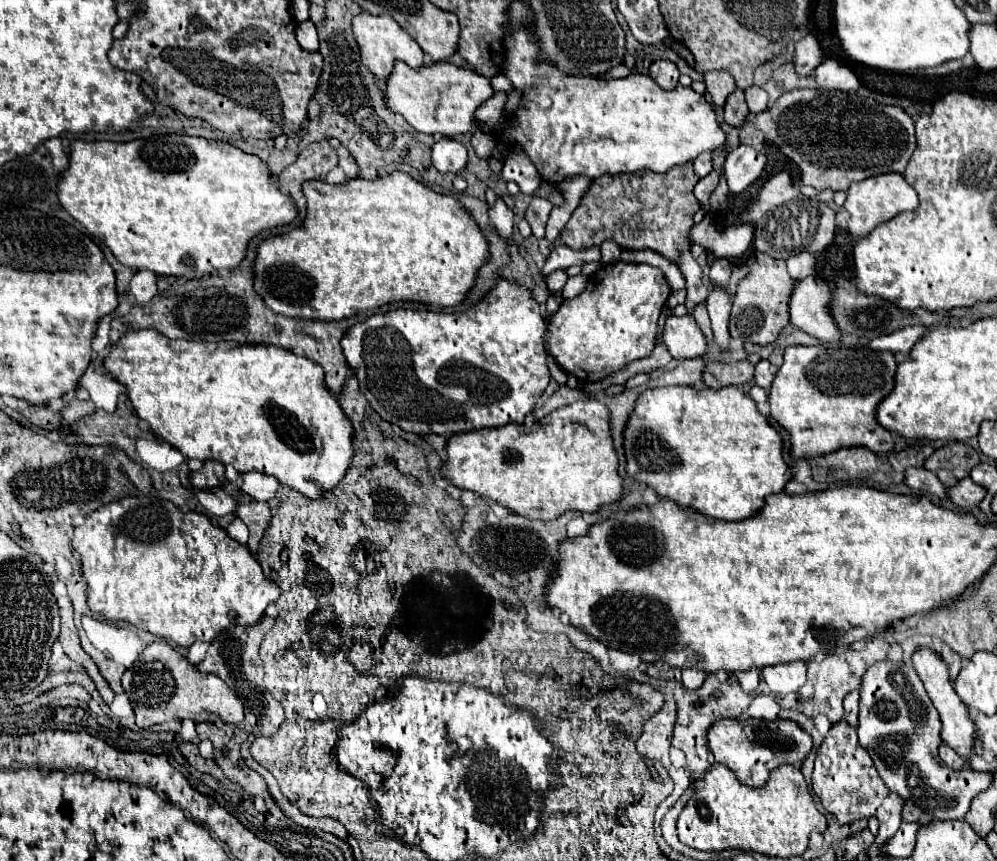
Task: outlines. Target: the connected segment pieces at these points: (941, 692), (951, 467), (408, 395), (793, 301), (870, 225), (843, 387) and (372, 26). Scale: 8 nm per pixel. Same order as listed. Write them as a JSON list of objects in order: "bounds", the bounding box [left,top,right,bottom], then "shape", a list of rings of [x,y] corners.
[{"bounds":[912,647,978,761],"shape":[[[918,647],[914,653],[912,653],[912,663],[916,667],[916,673],[920,677],[920,681],[924,683],[924,689],[928,693],[928,697],[932,699],[932,705],[936,707],[938,715],[940,715],[940,721],[942,721],[942,741],[946,745],[950,745],[964,761],[970,761],[972,755],[974,755],[974,741],[978,739],[978,731],[970,719],[970,713],[968,713],[968,707],[958,699],[954,687],[952,687],[952,681],[950,681],[950,671],[948,671],[948,665],[942,661],[942,657],[928,649],[928,647]]]},{"bounds":[924,443,980,487],"shape":[[[946,443],[936,449],[924,463],[928,471],[932,471],[946,487],[958,485],[960,479],[968,477],[970,471],[980,463],[980,453],[974,451],[966,443]]]},{"bounds":[340,277,550,437],"shape":[[[496,277],[496,285],[468,311],[434,313],[434,311],[414,311],[414,309],[392,309],[388,313],[370,315],[366,321],[352,325],[346,331],[346,335],[342,337],[340,343],[342,343],[344,357],[350,365],[350,369],[358,377],[360,391],[366,395],[366,399],[370,401],[374,411],[378,411],[378,415],[382,419],[386,419],[392,425],[398,425],[400,429],[404,429],[408,433],[426,435],[426,431],[428,431],[428,433],[450,437],[450,435],[462,433],[462,431],[474,431],[474,429],[484,429],[484,427],[500,427],[500,425],[508,425],[508,423],[524,423],[524,417],[530,411],[534,411],[538,399],[542,397],[542,393],[546,391],[546,387],[550,383],[550,371],[546,367],[546,351],[544,351],[544,345],[542,345],[544,333],[546,333],[546,323],[542,319],[538,303],[532,299],[528,287],[518,285],[516,281],[510,281],[506,277]]]},{"bounds":[788,277,838,341],"shape":[[[806,277],[794,283],[790,293],[788,313],[790,325],[820,341],[834,341],[838,339],[838,329],[828,313],[830,291],[828,285],[818,277]]]},{"bounds":[844,173,918,237],"shape":[[[886,173],[886,175],[878,175],[878,177],[868,177],[864,181],[852,183],[848,189],[848,199],[844,203],[844,209],[850,213],[850,221],[848,221],[848,231],[854,237],[866,237],[872,229],[876,229],[878,225],[890,221],[892,217],[896,217],[898,213],[904,211],[914,211],[918,207],[918,195],[916,191],[904,181],[904,177],[900,173]]]},{"bounds":[768,341,896,459],"shape":[[[846,341],[822,343],[816,347],[786,347],[784,363],[776,373],[776,379],[768,391],[770,415],[776,419],[780,427],[784,427],[790,435],[790,455],[794,459],[800,457],[816,457],[828,455],[842,447],[866,447],[874,453],[888,453],[894,447],[894,439],[890,435],[888,447],[888,431],[876,421],[876,405],[892,391],[894,387],[894,371],[896,361],[894,355],[886,351],[872,351],[868,345],[858,343],[850,345]]]},{"bounds":[352,11,422,79],"shape":[[[362,11],[362,15],[356,15],[352,19],[352,33],[356,39],[356,45],[360,49],[360,57],[362,63],[378,77],[378,79],[386,79],[392,73],[394,61],[400,59],[404,63],[408,63],[410,67],[418,69],[422,67],[422,49],[418,47],[418,43],[390,17],[390,15],[370,15],[366,11]]]}]

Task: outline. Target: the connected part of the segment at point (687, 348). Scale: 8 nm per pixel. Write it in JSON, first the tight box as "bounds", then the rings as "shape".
{"bounds":[662,315,706,359],"shape":[[[670,315],[664,325],[662,343],[668,347],[674,359],[694,359],[706,353],[706,339],[692,315]]]}

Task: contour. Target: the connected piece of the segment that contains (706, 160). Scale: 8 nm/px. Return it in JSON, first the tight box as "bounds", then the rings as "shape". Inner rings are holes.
{"bounds":[692,153,712,177],"shape":[[[702,153],[702,155],[698,155],[698,157],[692,161],[694,173],[696,173],[698,177],[706,177],[706,175],[712,171],[712,167],[710,167],[710,157],[712,157],[712,153]]]}

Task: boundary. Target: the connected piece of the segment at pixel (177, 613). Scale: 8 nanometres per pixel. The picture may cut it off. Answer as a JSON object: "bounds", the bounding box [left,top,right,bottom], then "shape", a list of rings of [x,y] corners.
{"bounds":[72,497,280,647],"shape":[[[122,497],[118,501],[112,501],[108,505],[102,505],[100,509],[96,509],[94,513],[90,513],[84,521],[84,525],[80,527],[74,527],[74,537],[72,537],[72,547],[80,553],[80,559],[82,559],[82,571],[84,571],[84,579],[88,583],[88,607],[94,615],[98,615],[100,619],[104,621],[124,621],[124,623],[130,623],[138,629],[144,629],[148,633],[154,633],[158,637],[166,637],[166,639],[172,639],[176,641],[178,645],[182,647],[190,647],[194,641],[212,641],[212,637],[220,631],[220,629],[226,629],[230,623],[238,623],[238,625],[254,625],[262,615],[264,615],[264,609],[274,603],[278,597],[280,597],[280,587],[266,579],[264,573],[262,573],[262,567],[260,563],[256,561],[256,557],[248,551],[246,545],[240,545],[236,543],[234,539],[228,537],[228,533],[214,525],[208,515],[202,515],[202,513],[196,513],[196,511],[180,511],[176,505],[172,505],[170,501],[154,501],[150,497]]]}

